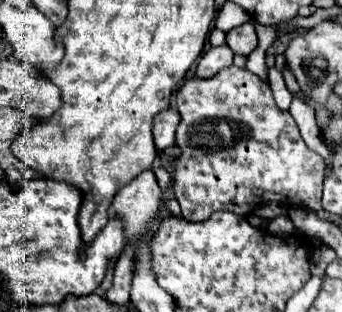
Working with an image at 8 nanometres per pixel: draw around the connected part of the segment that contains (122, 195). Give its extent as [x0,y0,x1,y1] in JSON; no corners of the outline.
[113,168,161,242]

